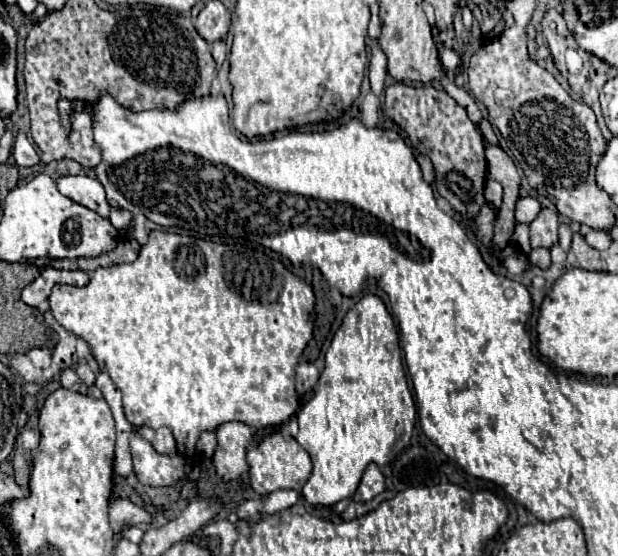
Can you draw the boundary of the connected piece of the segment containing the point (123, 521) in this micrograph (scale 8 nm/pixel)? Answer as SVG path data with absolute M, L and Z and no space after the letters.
M112 499L110 503L110 525L114 533L120 533L128 525L140 525L140 523L152 523L152 515L134 505L130 499Z

